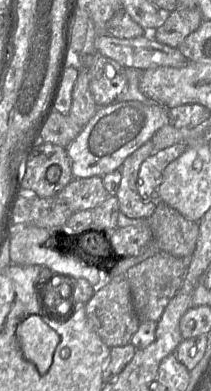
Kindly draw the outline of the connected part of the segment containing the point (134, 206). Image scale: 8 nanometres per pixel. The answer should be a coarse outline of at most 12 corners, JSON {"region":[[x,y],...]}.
{"region":[[147,142],[119,170],[116,198],[128,218],[148,220],[158,200],[139,195],[141,164],[157,152]]}

